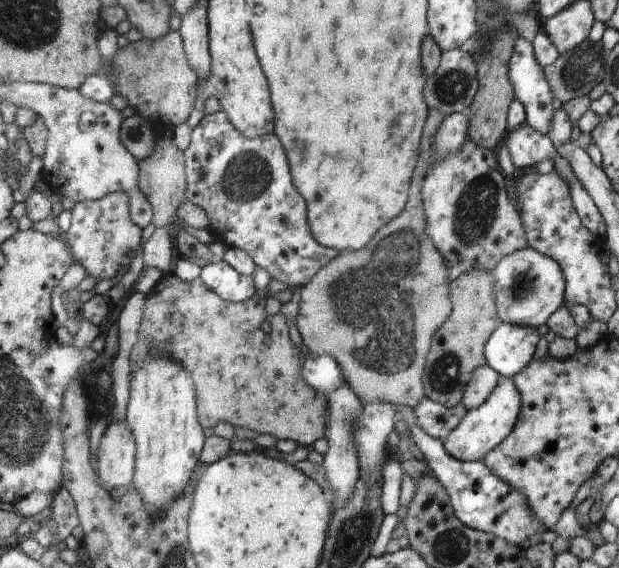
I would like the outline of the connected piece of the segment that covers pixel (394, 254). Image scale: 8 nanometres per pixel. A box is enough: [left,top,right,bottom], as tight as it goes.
[297,109,453,408]

